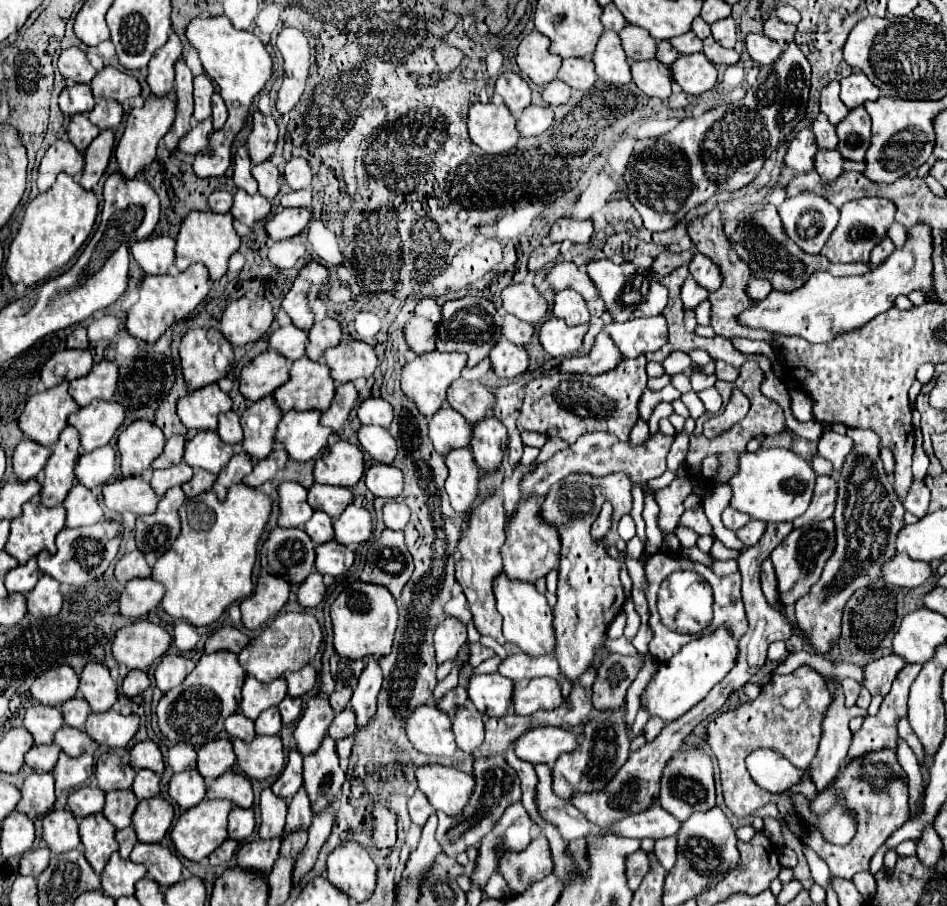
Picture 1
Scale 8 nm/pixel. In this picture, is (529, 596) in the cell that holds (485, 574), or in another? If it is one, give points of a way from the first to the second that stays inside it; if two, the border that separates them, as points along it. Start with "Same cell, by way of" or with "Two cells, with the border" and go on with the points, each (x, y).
Two cells, with the border (504, 573), (497, 579), (497, 581), (493, 583), (493, 591), (496, 597), (498, 612), (502, 615), (503, 618), (503, 635), (508, 645)

